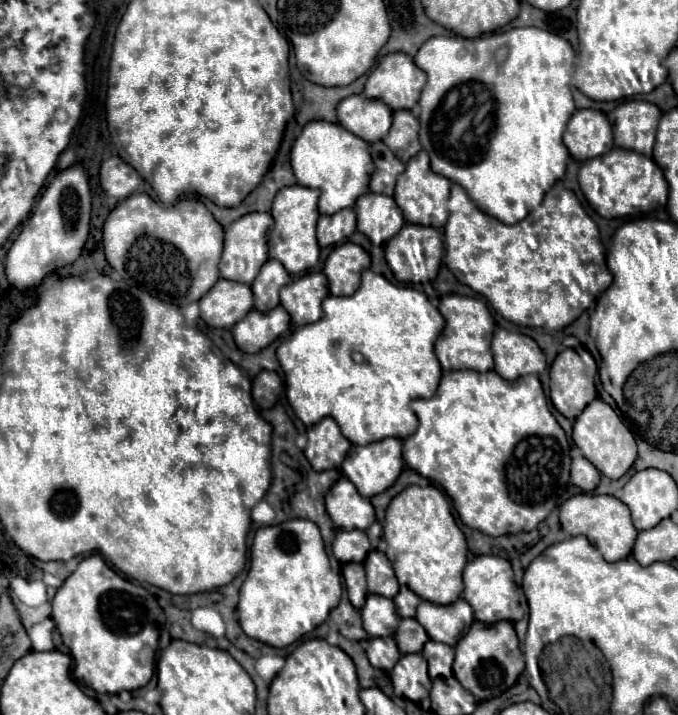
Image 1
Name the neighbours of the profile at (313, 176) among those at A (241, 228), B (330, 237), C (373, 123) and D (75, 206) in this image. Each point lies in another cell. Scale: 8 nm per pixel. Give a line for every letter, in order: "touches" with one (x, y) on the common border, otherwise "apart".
A: apart
B: touches (337, 211)
C: touches (351, 132)
D: apart

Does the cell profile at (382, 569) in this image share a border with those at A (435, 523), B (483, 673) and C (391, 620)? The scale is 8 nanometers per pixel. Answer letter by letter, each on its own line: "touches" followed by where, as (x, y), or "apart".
A: touches (391, 566)
B: apart
C: touches (380, 594)

